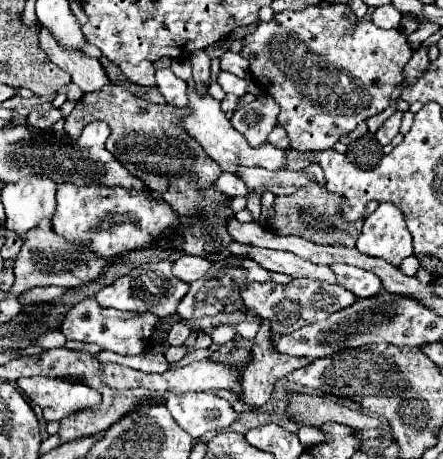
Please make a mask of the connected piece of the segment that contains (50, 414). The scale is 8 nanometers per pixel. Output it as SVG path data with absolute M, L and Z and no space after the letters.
M19 378L17 386L43 410L43 418L47 422L61 420L81 408L91 408L99 404L99 392L91 390L85 384L65 382L59 378Z

